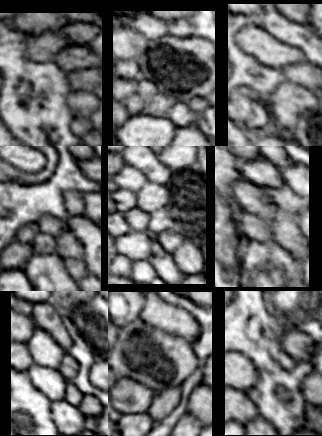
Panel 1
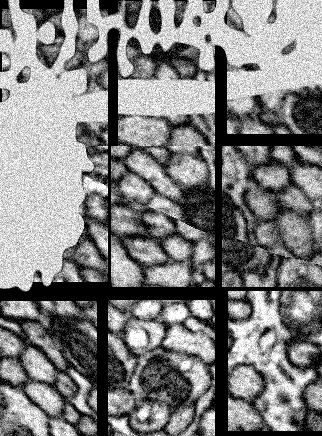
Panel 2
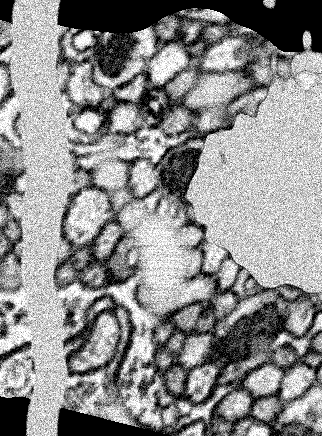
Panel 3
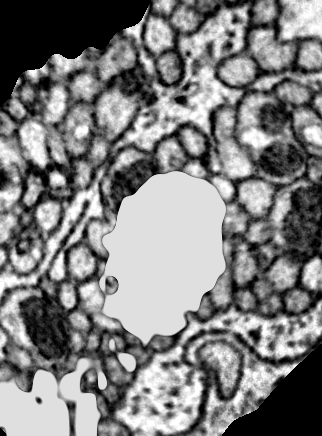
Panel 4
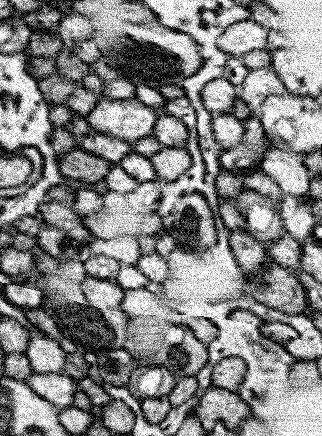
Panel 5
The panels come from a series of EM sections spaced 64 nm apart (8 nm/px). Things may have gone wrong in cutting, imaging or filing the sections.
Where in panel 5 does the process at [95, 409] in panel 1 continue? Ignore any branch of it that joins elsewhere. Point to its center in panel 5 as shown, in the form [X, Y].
[99, 395]

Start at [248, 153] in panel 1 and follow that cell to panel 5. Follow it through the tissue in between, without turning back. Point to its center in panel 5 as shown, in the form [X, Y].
[229, 132]

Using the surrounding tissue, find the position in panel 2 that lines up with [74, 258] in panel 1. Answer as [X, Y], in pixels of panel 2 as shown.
[94, 269]

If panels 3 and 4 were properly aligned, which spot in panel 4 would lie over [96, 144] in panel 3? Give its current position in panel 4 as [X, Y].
[47, 250]

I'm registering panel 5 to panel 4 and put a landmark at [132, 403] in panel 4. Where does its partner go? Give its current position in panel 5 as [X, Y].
[26, 78]

